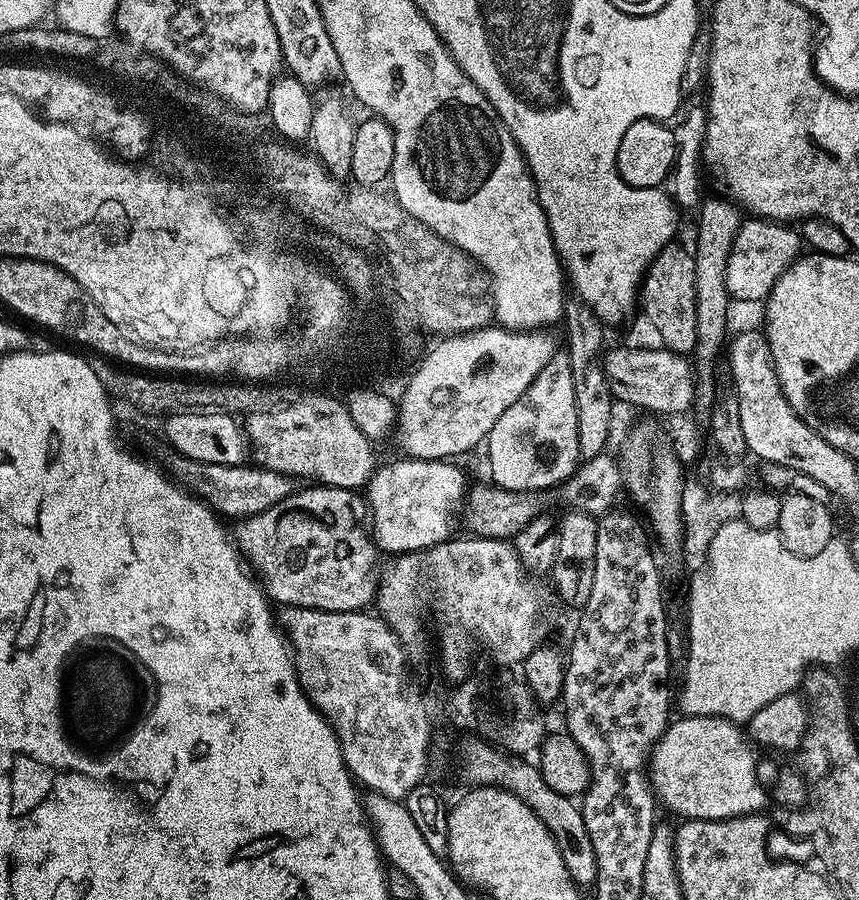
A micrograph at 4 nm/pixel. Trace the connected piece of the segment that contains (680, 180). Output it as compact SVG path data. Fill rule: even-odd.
M697 38L692 44L692 52L686 62L683 91L687 93L686 102L681 102L676 113L672 115L672 133L674 134L674 150L676 157L669 173L668 188L677 205L684 210L695 209L702 200L700 196L700 172L702 176L702 149L704 146L704 122L708 114L706 96L701 89L706 84L707 39ZM688 92L692 92L688 96Z

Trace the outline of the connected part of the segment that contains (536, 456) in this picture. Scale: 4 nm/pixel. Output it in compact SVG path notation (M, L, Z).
M557 351L552 361L545 366L530 382L526 394L514 402L494 422L494 430L490 430L486 441L488 448L488 468L492 471L491 483L497 488L505 488L507 492L538 492L541 490L552 490L563 485L565 480L571 478L578 465L581 463L579 454L578 438L578 408L575 406L574 385L571 377L571 366L568 361L567 351Z

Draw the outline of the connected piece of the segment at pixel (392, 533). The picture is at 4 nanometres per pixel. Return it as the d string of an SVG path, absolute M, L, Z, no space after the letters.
M399 458L393 464L381 463L366 485L366 499L370 505L370 531L376 547L381 553L403 554L405 552L423 552L446 540L453 539L452 527L456 524L456 516L461 515L466 504L466 493L470 488L470 480L464 477L459 463L452 460L413 460Z

